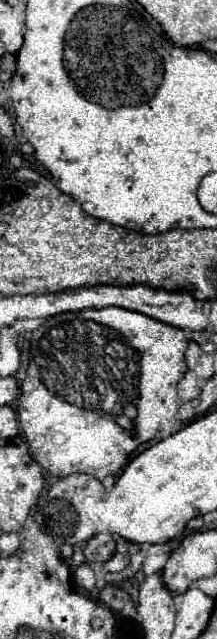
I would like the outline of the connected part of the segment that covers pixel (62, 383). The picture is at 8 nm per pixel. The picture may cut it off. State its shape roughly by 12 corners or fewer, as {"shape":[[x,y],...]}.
{"shape":[[126,308],[30,336],[16,400],[58,478],[118,474],[184,400],[182,328]]}

